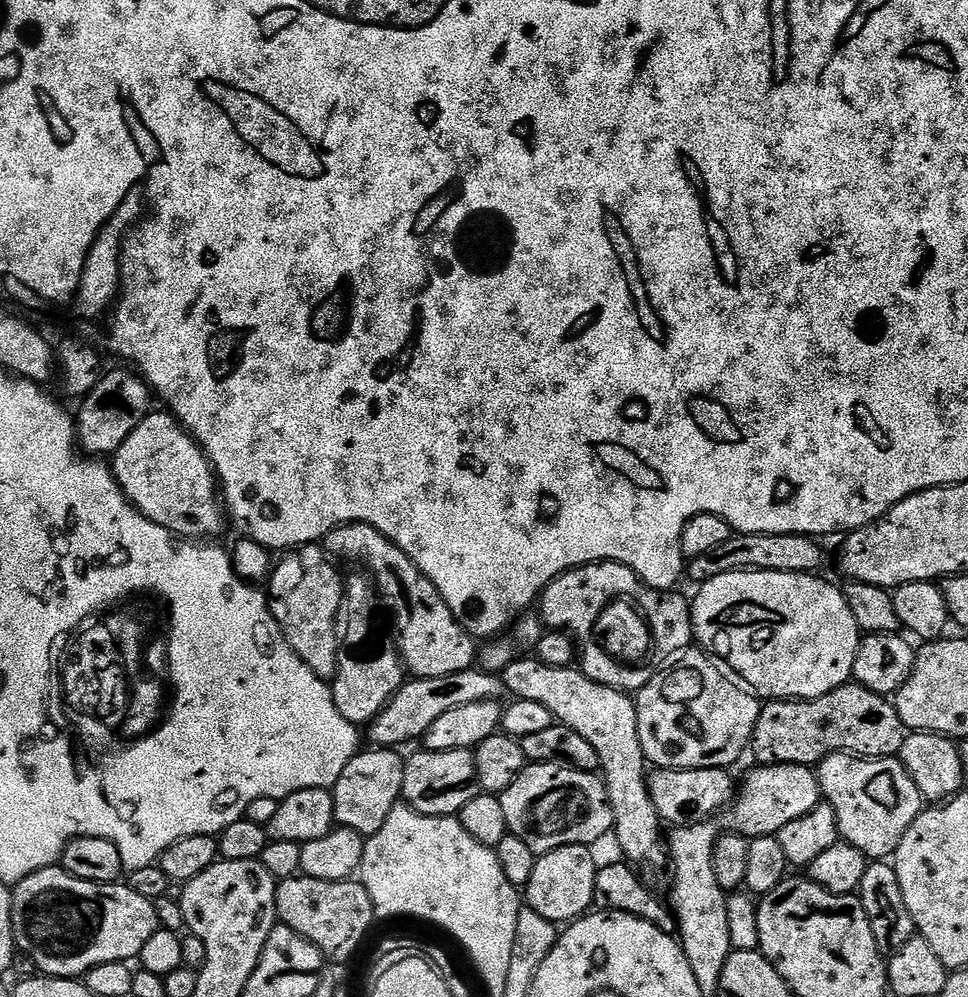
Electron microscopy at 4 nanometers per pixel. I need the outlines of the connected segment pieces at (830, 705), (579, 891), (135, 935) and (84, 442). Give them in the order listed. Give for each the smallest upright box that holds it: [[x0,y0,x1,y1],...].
[[751,682,906,766],[526,844,598,926],[12,868,157,978],[74,371,153,457]]

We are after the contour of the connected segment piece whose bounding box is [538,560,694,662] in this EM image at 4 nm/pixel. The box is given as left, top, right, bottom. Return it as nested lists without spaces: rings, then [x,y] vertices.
[[[609,560],[571,568],[569,572],[551,580],[538,597],[538,615],[549,629],[559,630],[572,638],[591,637],[604,608],[617,598],[634,604],[637,611],[647,620],[651,627],[651,647],[664,662],[671,661],[687,648],[693,647],[692,606],[689,597],[684,597],[680,590],[658,590],[642,582],[642,578],[634,574],[634,570]]]

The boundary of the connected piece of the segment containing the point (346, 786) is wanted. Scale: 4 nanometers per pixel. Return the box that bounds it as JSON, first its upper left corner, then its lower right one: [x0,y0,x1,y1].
[330,747,405,838]

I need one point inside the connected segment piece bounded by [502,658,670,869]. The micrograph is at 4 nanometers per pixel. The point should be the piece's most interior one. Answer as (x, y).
(607, 718)

